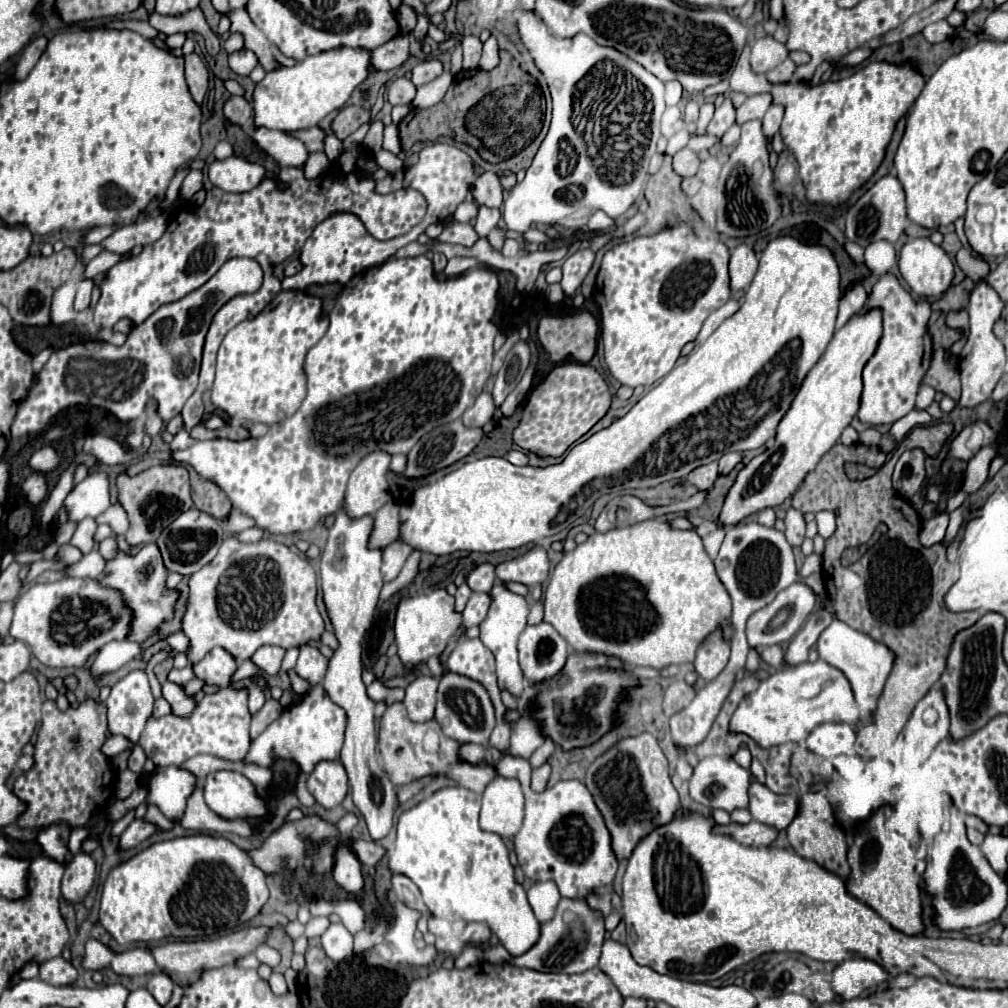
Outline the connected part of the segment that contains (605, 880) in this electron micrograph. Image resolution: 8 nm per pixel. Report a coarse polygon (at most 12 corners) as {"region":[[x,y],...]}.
{"region":[[582,781],[524,789],[514,837],[532,881],[586,899],[618,857]]}

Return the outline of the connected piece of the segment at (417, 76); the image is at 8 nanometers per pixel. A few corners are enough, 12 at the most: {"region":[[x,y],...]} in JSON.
{"region":[[436,59],[422,61],[412,69],[416,85],[442,75],[442,63]]}

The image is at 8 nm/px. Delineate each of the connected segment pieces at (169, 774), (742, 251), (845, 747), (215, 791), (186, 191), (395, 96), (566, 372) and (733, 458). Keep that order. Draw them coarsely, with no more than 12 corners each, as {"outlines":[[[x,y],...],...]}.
{"outlines":[[[156,767],[148,803],[170,821],[184,815],[196,777],[180,767]],[[746,243],[730,257],[732,291],[746,289],[758,269],[758,257]],[[846,723],[818,725],[806,739],[822,757],[852,753]],[[242,773],[206,777],[204,801],[226,819],[264,817],[266,801]],[[192,169],[180,187],[180,199],[190,201],[202,189],[202,171]],[[406,77],[394,79],[388,87],[392,105],[410,105],[416,87]],[[556,365],[530,393],[514,443],[562,457],[610,409],[602,375]],[[726,453],[718,461],[722,475],[742,461],[740,453]]]}

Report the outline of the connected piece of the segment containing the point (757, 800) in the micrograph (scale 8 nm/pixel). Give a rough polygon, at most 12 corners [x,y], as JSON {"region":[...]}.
{"region":[[752,779],[750,813],[786,829],[800,811],[800,797],[776,795]]}

